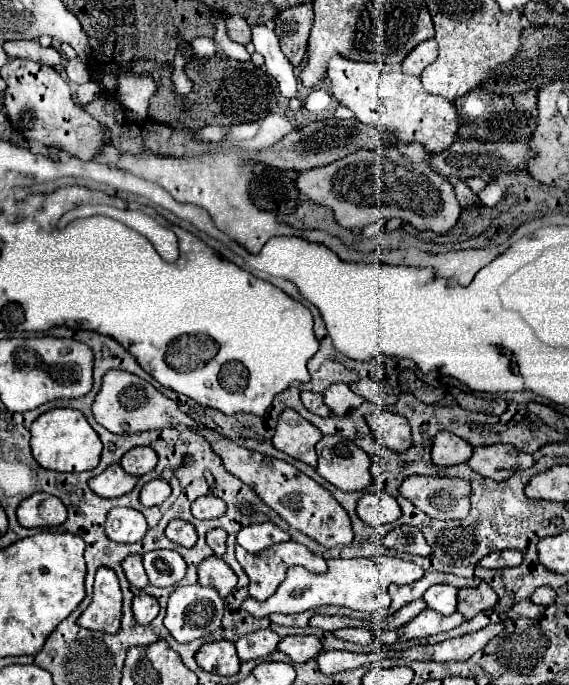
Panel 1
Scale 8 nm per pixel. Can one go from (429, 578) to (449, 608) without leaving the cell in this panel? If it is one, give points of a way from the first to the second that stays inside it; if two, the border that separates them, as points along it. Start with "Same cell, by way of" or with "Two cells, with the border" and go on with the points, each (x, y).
Two cells, with the border (423, 599), (424, 594), (433, 585), (436, 584), (449, 584), (459, 589)

